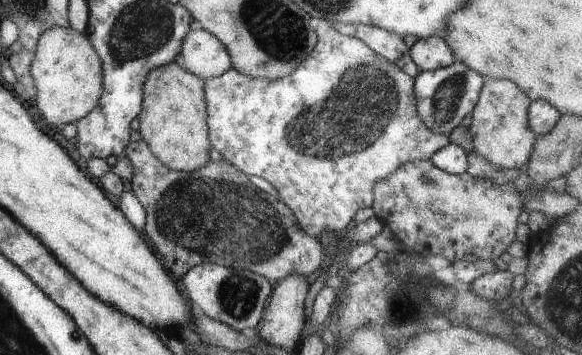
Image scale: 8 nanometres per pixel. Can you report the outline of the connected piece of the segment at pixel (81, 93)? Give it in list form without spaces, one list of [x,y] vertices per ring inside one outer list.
[[[53,27],[44,32],[38,39],[29,69],[33,86],[37,88],[37,111],[49,125],[77,123],[97,106],[102,89],[102,70],[99,57],[85,33],[75,32],[71,27]]]

